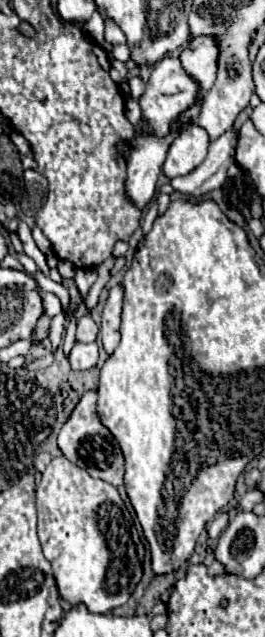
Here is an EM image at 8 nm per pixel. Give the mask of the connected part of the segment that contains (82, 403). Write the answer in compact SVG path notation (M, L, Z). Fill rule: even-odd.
M95 390L85 392L85 396L81 396L77 406L73 408L69 420L63 424L63 428L57 436L57 444L69 462L77 464L79 468L85 468L93 478L105 480L113 486L121 486L123 474L125 474L125 460L123 460L123 454L121 454L117 440L101 424L95 406L97 406L97 392Z

